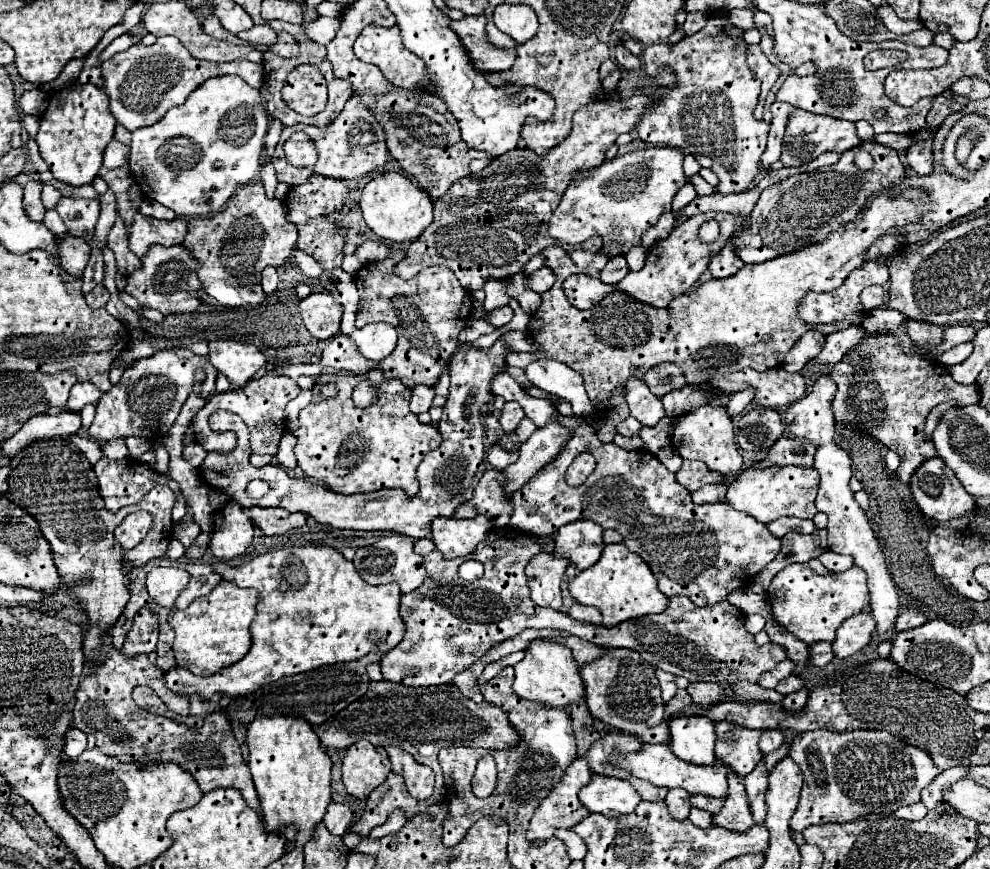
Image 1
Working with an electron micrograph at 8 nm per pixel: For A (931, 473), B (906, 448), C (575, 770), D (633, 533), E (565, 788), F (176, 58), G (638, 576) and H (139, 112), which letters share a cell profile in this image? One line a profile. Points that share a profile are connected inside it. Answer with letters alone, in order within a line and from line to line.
A
B
C E
D
F H
G

